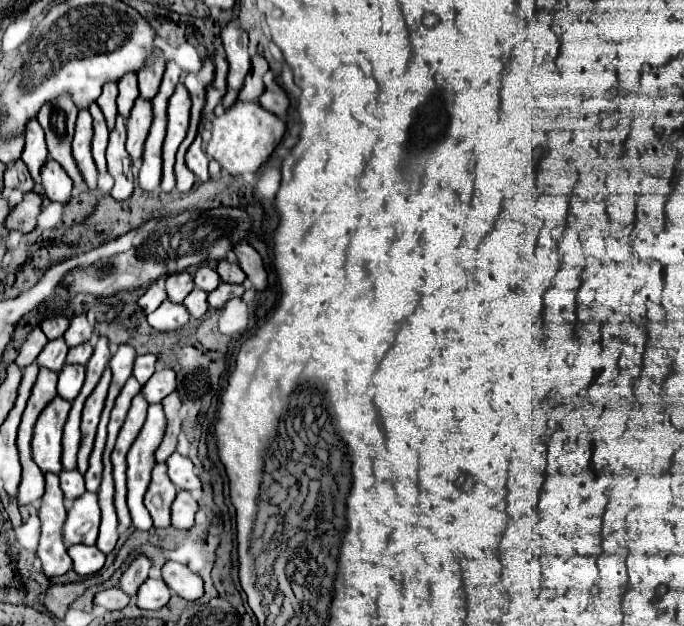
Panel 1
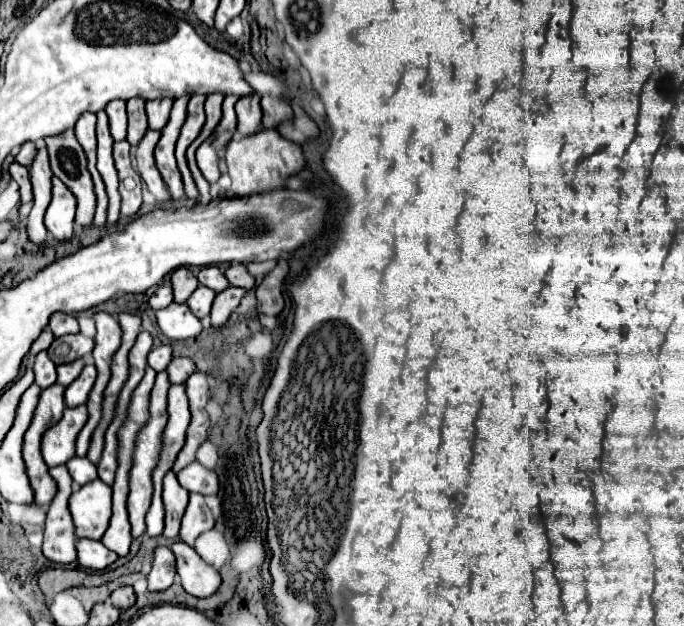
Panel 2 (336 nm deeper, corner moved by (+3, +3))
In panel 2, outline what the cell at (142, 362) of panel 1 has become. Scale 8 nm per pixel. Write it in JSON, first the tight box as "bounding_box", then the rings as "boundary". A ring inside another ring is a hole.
{"bounding_box":[149,346,171,372],"boundary":[[[159,346],[159,348],[153,348],[149,352],[149,366],[155,370],[155,372],[161,372],[169,366],[171,362],[171,346]]]}

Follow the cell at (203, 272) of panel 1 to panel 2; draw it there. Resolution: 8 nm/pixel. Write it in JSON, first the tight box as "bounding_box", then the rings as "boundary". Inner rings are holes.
{"bounding_box":[197,266,229,292],"boundary":[[[205,266],[205,268],[201,268],[201,272],[197,274],[197,278],[199,278],[199,282],[203,286],[207,286],[207,288],[211,288],[215,292],[221,292],[221,290],[225,290],[229,286],[227,278],[223,276],[223,272],[217,266]]]}

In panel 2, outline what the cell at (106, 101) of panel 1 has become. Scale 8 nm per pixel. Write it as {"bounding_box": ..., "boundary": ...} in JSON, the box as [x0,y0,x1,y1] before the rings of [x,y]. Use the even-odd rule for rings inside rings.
{"bounding_box":[105,100,127,140],"boundary":[[[111,100],[105,108],[109,116],[109,126],[111,126],[111,136],[113,140],[123,140],[127,134],[127,114],[125,114],[125,100]]]}

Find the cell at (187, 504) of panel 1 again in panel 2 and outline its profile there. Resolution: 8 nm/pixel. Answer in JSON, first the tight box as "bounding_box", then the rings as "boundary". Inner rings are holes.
{"bounding_box":[179,494,215,546],"boundary":[[[191,494],[189,496],[189,504],[187,504],[187,510],[185,510],[185,516],[181,520],[181,530],[179,530],[179,538],[183,542],[187,542],[189,546],[193,546],[195,538],[205,532],[205,530],[211,530],[215,524],[213,516],[211,516],[211,510],[207,508],[205,504],[205,498],[199,496],[199,494]]]}

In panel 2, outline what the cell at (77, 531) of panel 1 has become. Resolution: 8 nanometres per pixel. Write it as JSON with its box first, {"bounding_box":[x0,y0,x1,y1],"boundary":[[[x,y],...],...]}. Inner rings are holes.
{"bounding_box":[69,480,111,540],"boundary":[[[93,480],[77,488],[69,498],[69,512],[77,538],[101,540],[111,518],[111,486]]]}

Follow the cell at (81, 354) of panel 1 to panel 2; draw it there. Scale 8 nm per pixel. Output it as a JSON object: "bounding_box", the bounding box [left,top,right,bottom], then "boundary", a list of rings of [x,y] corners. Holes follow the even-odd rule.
{"bounding_box":[57,358,85,386],"boundary":[[[79,358],[75,362],[69,362],[69,364],[57,366],[57,382],[63,384],[63,386],[69,386],[79,376],[79,372],[83,370],[83,366],[85,366],[83,358]]]}

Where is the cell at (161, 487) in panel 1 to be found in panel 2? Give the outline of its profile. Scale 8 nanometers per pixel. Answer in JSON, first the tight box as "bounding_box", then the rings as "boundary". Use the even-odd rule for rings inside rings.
{"bounding_box":[163,472,189,538],"boundary":[[[167,472],[163,478],[163,504],[165,504],[165,530],[163,536],[165,538],[177,538],[179,536],[179,524],[181,524],[181,516],[185,512],[189,492],[185,488],[179,486],[175,472]]]}

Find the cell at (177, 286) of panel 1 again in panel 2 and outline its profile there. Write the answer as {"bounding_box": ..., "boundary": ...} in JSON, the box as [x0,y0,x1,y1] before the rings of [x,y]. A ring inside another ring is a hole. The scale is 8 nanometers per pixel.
{"bounding_box":[171,268,199,302],"boundary":[[[177,268],[171,274],[171,284],[173,284],[173,296],[175,302],[187,302],[187,298],[197,290],[199,282],[195,274],[189,268]]]}

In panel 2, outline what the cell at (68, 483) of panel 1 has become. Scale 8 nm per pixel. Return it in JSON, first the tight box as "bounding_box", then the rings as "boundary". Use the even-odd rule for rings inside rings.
{"bounding_box":[67,456,97,486],"boundary":[[[77,456],[71,458],[67,462],[67,470],[69,470],[73,482],[81,484],[81,486],[87,482],[93,482],[97,478],[97,468],[87,458],[77,458]]]}

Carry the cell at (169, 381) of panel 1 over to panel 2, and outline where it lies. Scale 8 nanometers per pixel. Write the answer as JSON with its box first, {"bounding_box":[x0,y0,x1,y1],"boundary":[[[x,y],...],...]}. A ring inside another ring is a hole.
{"bounding_box":[167,358,195,384],"boundary":[[[173,358],[171,364],[167,366],[171,384],[183,384],[193,372],[195,372],[195,364],[189,358]]]}

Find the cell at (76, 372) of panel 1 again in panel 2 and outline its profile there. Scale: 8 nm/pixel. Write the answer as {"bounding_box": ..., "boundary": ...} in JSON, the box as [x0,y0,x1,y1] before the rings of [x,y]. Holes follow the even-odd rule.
{"bounding_box":[65,364,95,408],"boundary":[[[87,364],[83,368],[83,372],[65,388],[65,404],[69,408],[75,408],[79,404],[85,404],[87,402],[87,394],[89,390],[93,388],[93,382],[95,382],[95,366],[93,364]]]}

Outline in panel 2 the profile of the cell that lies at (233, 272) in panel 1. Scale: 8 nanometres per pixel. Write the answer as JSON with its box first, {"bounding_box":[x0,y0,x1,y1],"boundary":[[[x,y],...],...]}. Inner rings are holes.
{"bounding_box":[225,264,255,290],"boundary":[[[231,264],[225,270],[225,276],[227,276],[231,286],[239,286],[239,288],[245,288],[245,290],[255,288],[255,280],[249,276],[249,272],[245,270],[243,264]]]}

